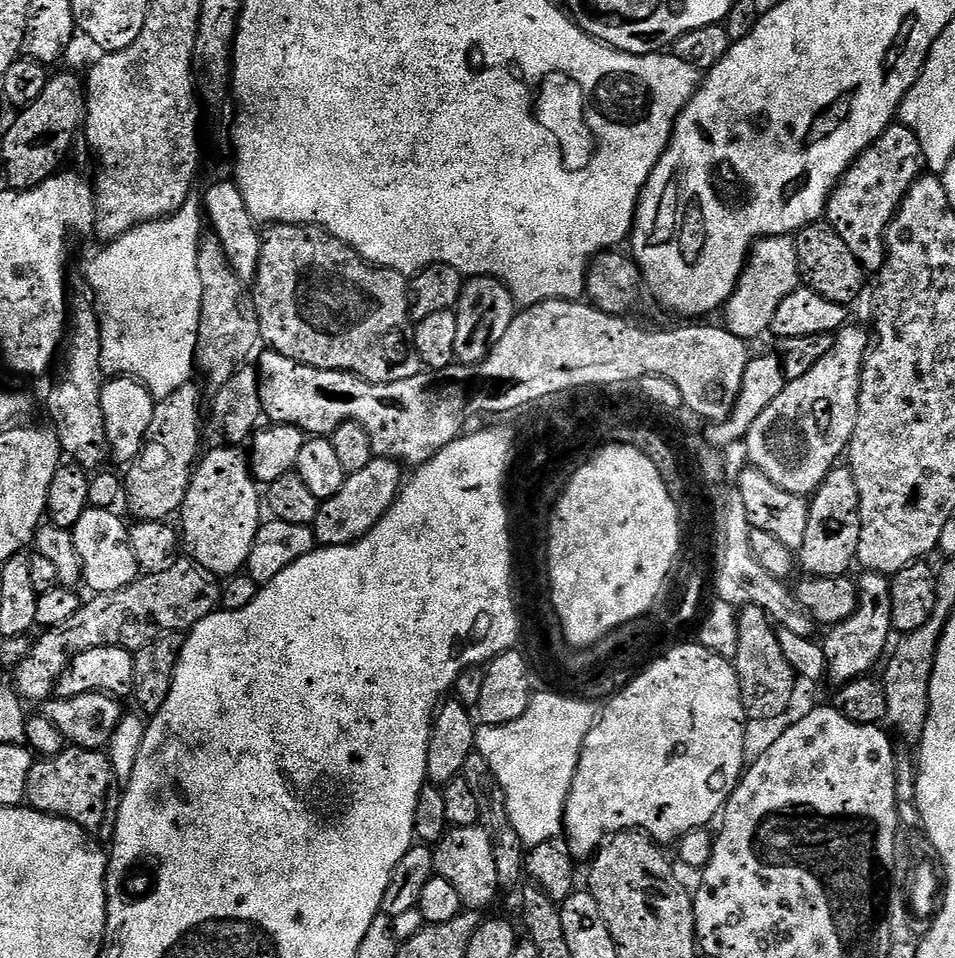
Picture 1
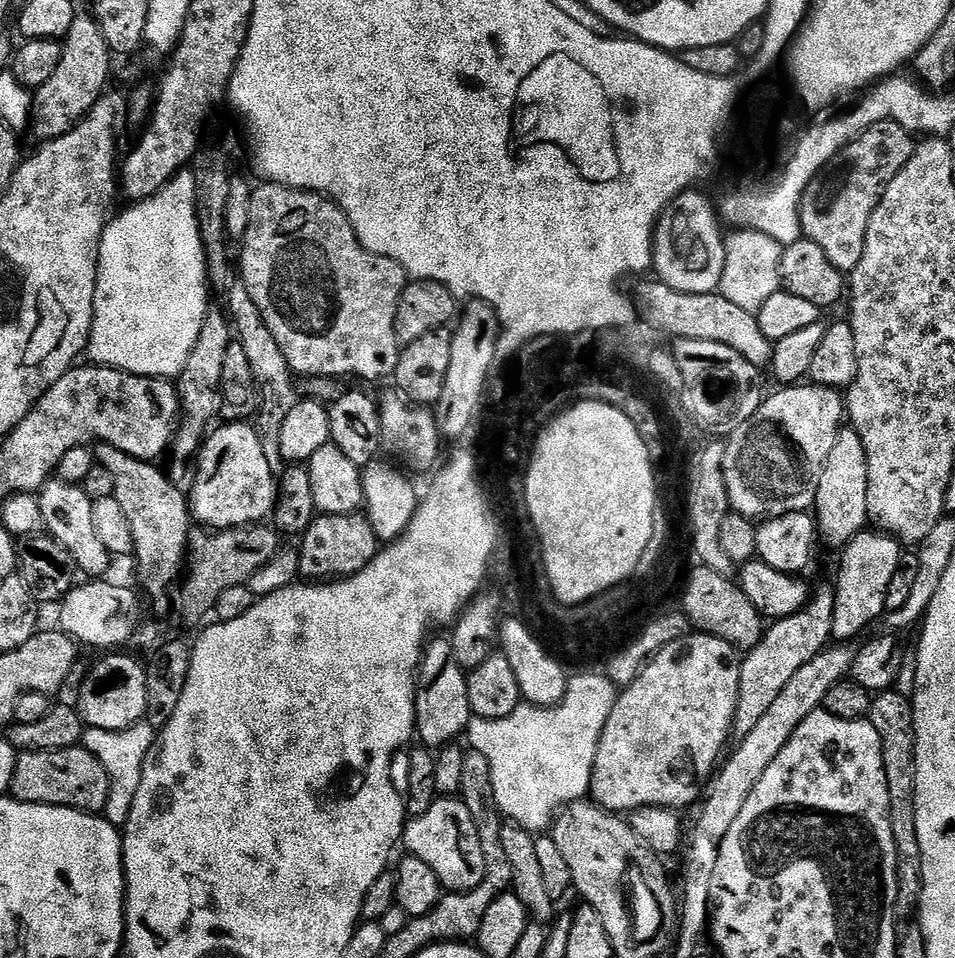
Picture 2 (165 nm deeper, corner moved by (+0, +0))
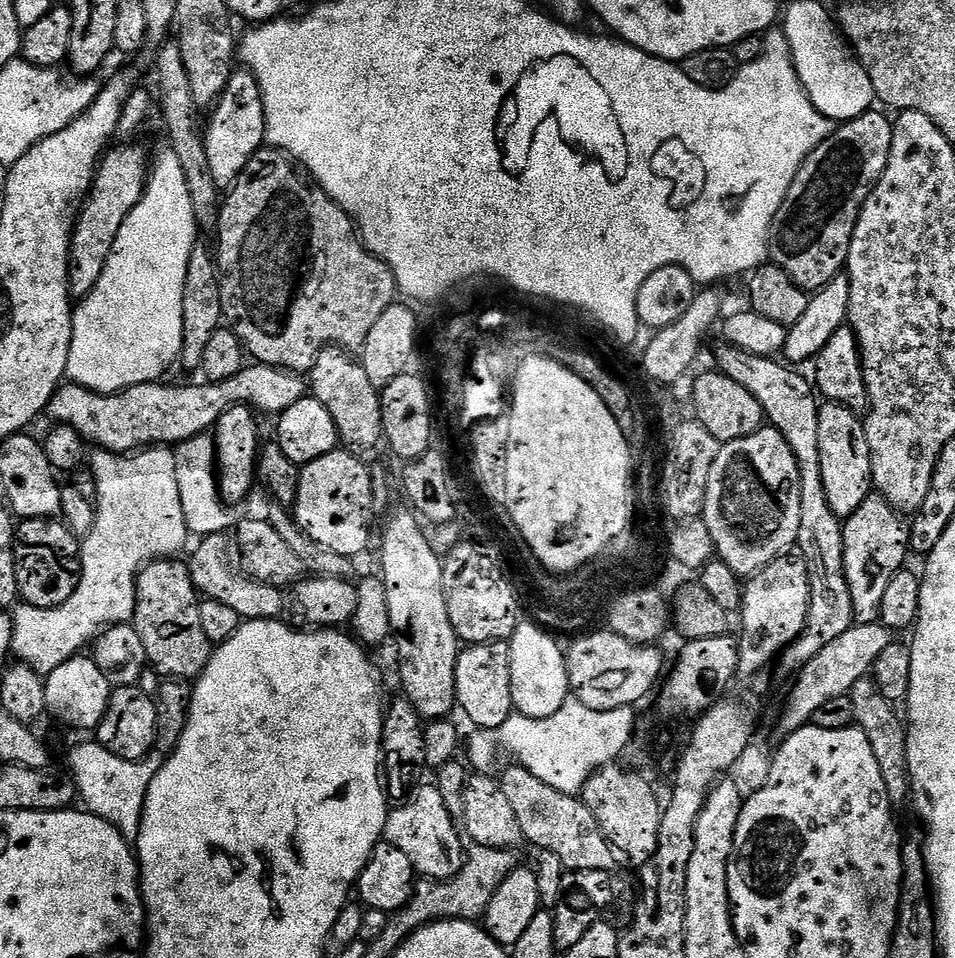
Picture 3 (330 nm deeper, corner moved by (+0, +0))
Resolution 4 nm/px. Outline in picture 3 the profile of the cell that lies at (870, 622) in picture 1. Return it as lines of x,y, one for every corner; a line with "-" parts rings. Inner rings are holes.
873,494
854,510
844,521
844,573
850,586
850,602
852,603
852,618
857,624
874,624
879,621
882,610
882,597
886,594
886,586
890,586
890,578
905,567
907,556
910,556
908,543
909,525
905,517
886,502
886,498

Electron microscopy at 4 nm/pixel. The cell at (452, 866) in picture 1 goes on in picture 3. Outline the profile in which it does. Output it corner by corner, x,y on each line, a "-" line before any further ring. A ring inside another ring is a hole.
424,782
415,789
414,795
389,811
384,827
383,839
390,846
398,846
406,858
410,858
410,866
417,877
429,880
448,880
456,876
466,859
466,844
460,841
461,829
452,821
453,809
446,806
440,789
435,783

